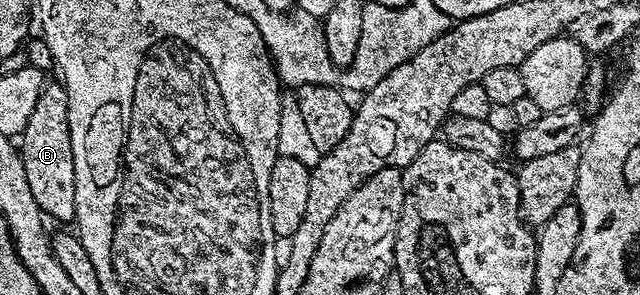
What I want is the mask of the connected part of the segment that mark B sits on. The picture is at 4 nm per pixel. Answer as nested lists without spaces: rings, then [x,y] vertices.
[[[62,83],[44,84],[40,98],[30,112],[21,134],[21,156],[25,175],[29,178],[29,191],[37,199],[37,207],[55,221],[75,220],[75,168],[73,143],[69,131],[69,95]]]

